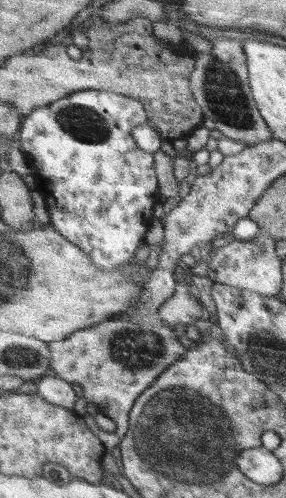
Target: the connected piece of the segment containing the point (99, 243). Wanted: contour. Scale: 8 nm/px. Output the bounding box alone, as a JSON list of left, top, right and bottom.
[21,89,162,270]

